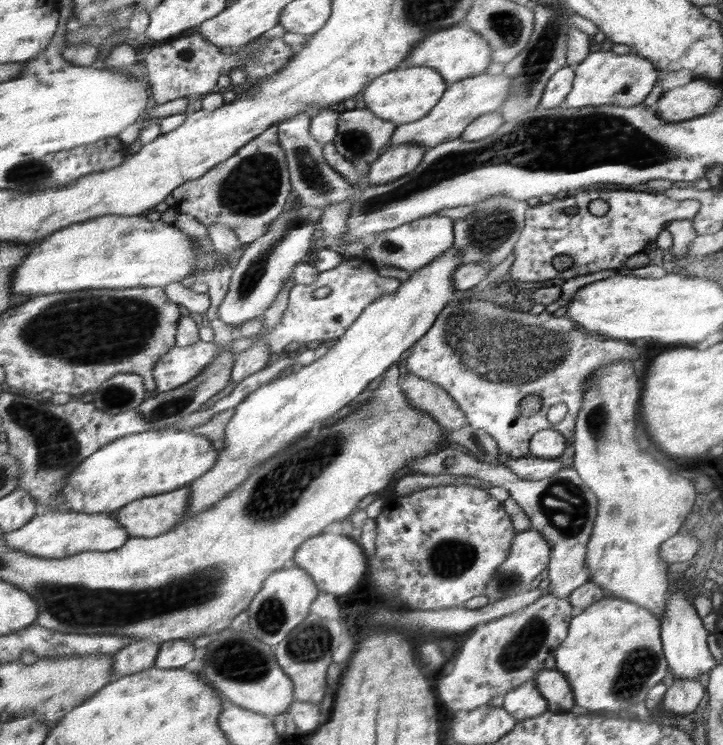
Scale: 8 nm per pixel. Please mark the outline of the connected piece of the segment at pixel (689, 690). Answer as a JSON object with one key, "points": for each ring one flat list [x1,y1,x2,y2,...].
{"points":[[671,677,665,697,660,707,670,715,688,716,696,710,698,702,704,698,706,690,695,678]]}

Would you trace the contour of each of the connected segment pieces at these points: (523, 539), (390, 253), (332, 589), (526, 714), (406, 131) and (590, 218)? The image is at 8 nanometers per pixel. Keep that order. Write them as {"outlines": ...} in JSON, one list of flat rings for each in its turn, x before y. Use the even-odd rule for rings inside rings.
{"outlines":[[[529,528,519,535,516,534,507,560,503,562,499,570,496,570,496,574,488,582,486,592,484,592,487,601,492,604,530,590,530,582,549,565,551,554,552,546,542,531]],[[435,213,420,217,396,229,376,234,374,242,366,247,364,255,367,258,374,259,376,268,386,265,395,266,413,274,422,269,423,266,430,265,435,258,444,254,454,245,454,222,452,218,438,216]],[[320,533,318,536,304,541,296,551,293,564,303,568,311,575,319,585,320,592,328,594,346,594,350,588,354,588,362,574,366,572,366,558,356,542,352,542,346,536,336,536,336,534]],[[534,678,505,694,502,706,516,722,540,716,549,710,547,699,538,689]],[[480,73,465,78,463,81,452,83,451,88,443,94,442,100,428,113,427,117,407,125,397,125,392,133,391,140,380,150,380,155,386,152,390,144,394,146,412,144,432,149,442,142,452,141,458,138,475,118,498,110,499,106,507,100,510,94,511,79,504,73,498,75]],[[592,190,592,192,579,192,575,195,568,195,562,199,554,199,548,203,538,203,538,206,529,208,526,212,526,226,522,230,519,242,514,246,514,261,509,268,512,278,520,282,540,282,540,280,550,280,552,278,564,278,570,280,575,276,586,276,594,274,600,270,610,270,610,268,624,268,628,256,634,256,636,252,644,251,644,246,654,242,664,228,666,222,672,220,682,221,691,219,699,212,701,202,697,200,677,201,668,198,663,192,632,192,632,190,614,190,614,192,602,192,602,190],[592,200,604,200,610,204,608,212,603,216,590,214,588,204],[567,254,572,258,572,265,564,270,558,271,552,266,552,260,558,255]]]}

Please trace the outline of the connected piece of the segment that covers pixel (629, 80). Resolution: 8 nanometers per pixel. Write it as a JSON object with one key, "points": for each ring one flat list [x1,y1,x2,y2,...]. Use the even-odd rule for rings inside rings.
{"points":[[595,51,577,64,574,86,562,105,568,108,603,104,634,106,642,103,652,92,652,88,657,84,659,74,660,72,648,59,632,52,616,54,612,51]]}

